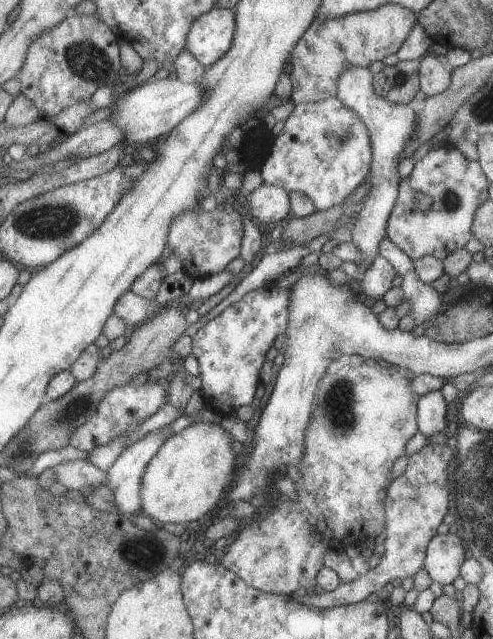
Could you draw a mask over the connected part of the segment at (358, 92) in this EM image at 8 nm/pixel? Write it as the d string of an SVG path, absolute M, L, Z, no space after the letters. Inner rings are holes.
M347 68L339 77L336 85L336 98L339 99L345 107L348 107L352 112L355 112L363 125L366 127L370 139L370 146L372 149L372 160L370 163L370 170L367 175L370 188L366 195L365 202L361 209L359 209L359 217L349 231L352 235L351 243L355 244L362 253L360 261L355 264L361 271L377 257L379 240L386 235L386 221L388 213L391 211L395 198L398 194L398 171L397 164L401 159L402 151L404 150L407 140L409 140L416 132L416 114L413 109L409 108L407 104L394 104L385 101L382 97L376 96L372 88L372 73L368 68Z

